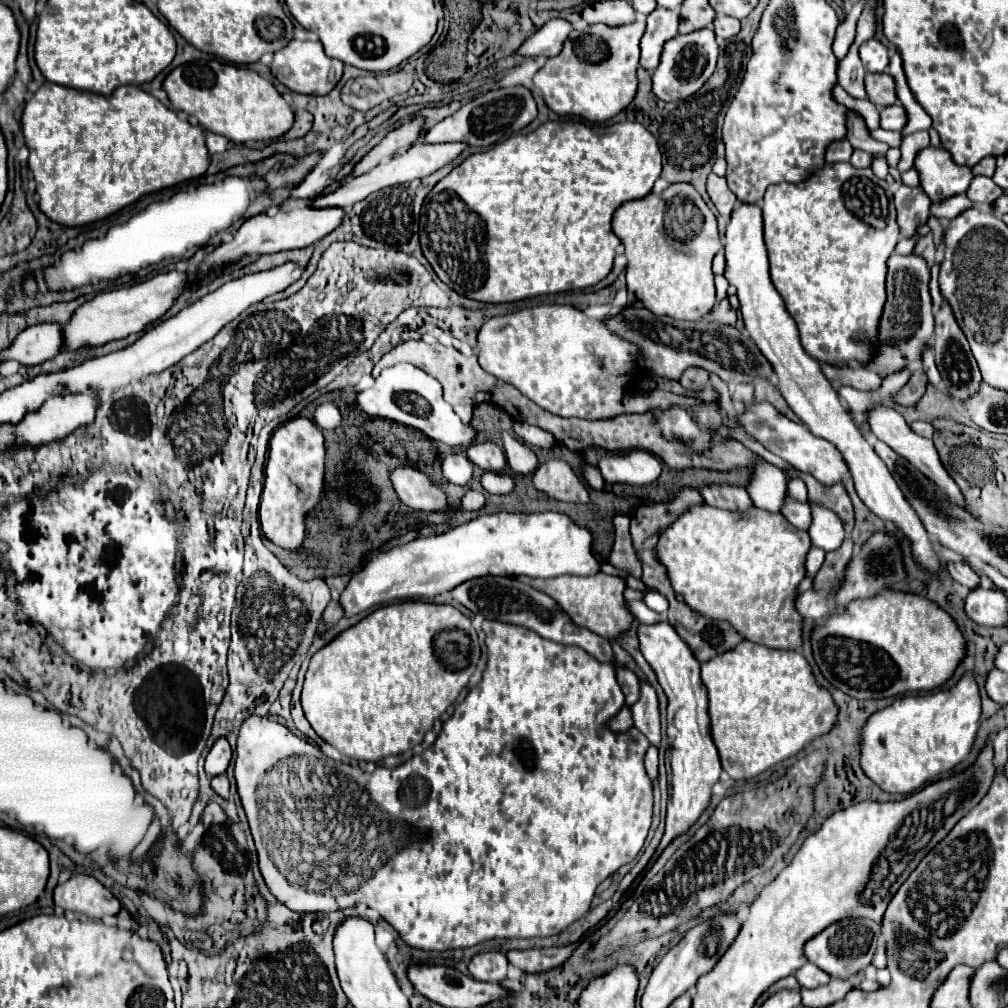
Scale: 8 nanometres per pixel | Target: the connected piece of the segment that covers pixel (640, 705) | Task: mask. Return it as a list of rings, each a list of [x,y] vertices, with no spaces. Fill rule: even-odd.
[[[642,681],[642,695],[640,699],[630,707],[634,715],[634,727],[640,729],[654,747],[660,747],[662,735],[660,735],[660,709],[658,709],[658,697],[650,683]]]

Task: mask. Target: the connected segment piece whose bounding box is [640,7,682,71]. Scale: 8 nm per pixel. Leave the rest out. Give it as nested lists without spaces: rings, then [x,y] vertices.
[[[654,9],[648,17],[646,17],[646,31],[644,37],[640,41],[640,65],[648,71],[654,71],[660,63],[660,53],[662,47],[668,39],[672,39],[678,33],[678,25],[680,25],[682,17],[676,11],[670,9]]]

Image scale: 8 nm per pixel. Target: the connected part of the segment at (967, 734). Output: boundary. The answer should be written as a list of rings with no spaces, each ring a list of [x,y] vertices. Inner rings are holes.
[[[966,673],[950,691],[896,699],[866,721],[860,739],[860,765],[880,789],[894,795],[912,795],[924,785],[952,775],[952,769],[970,755],[980,713],[980,693],[972,673]]]

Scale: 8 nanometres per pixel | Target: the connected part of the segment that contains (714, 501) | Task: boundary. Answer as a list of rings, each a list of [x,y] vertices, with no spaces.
[[[708,485],[700,489],[704,501],[712,507],[718,509],[728,509],[728,511],[748,511],[754,507],[748,491],[744,487],[734,487],[734,485]]]

